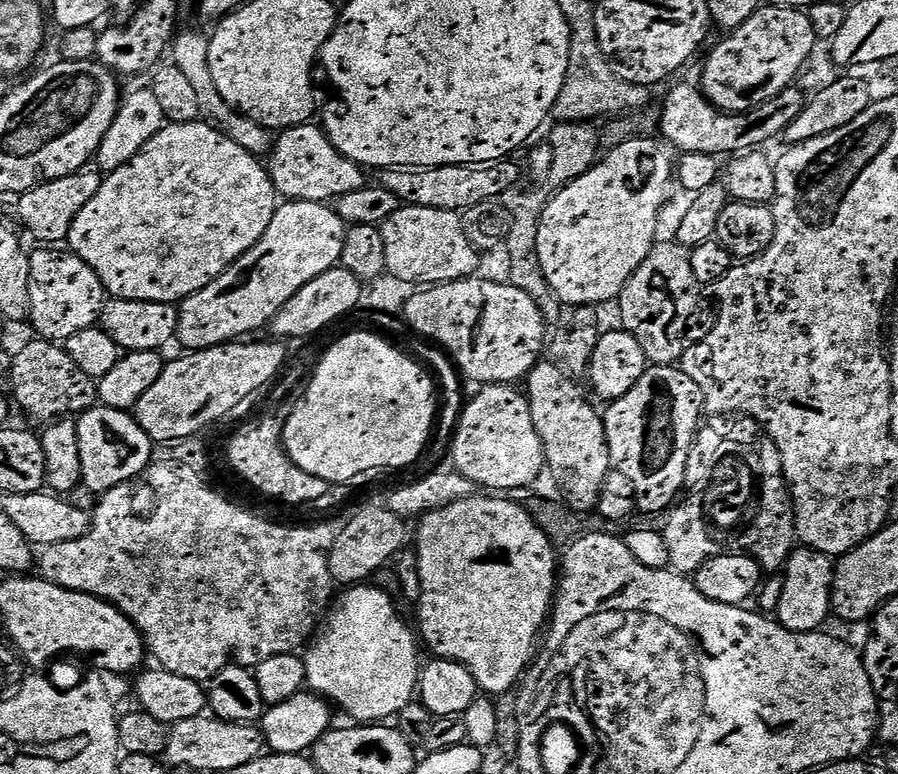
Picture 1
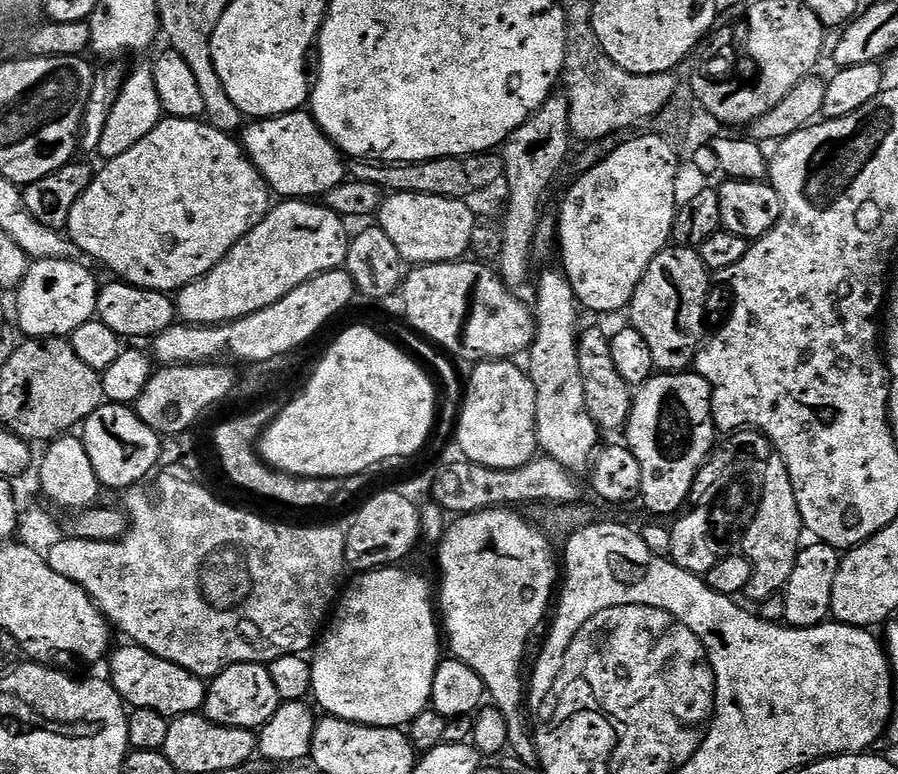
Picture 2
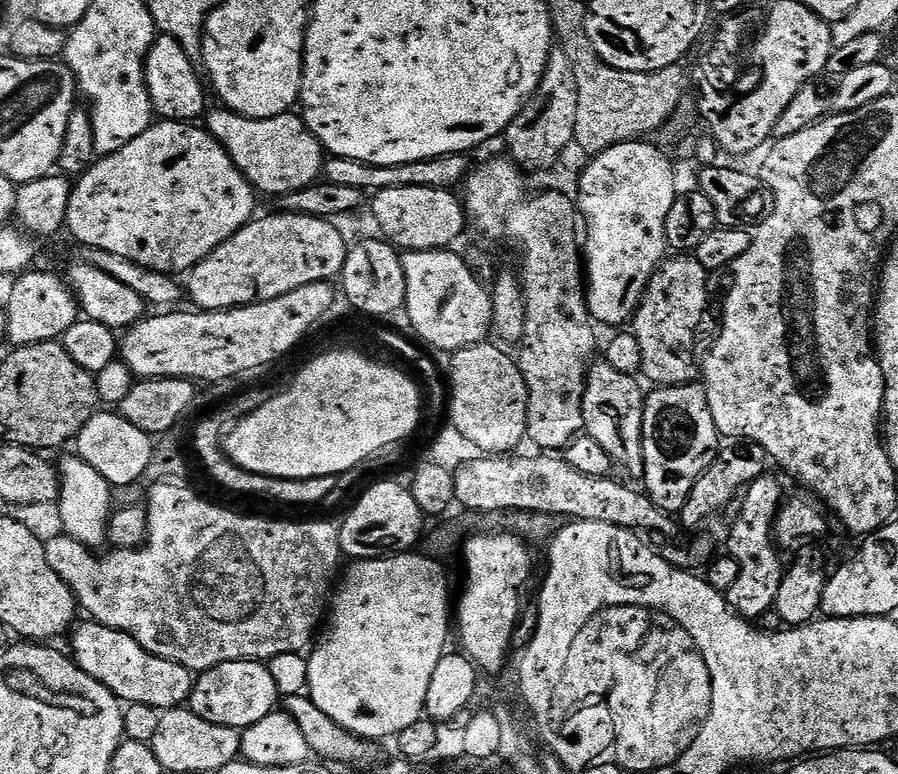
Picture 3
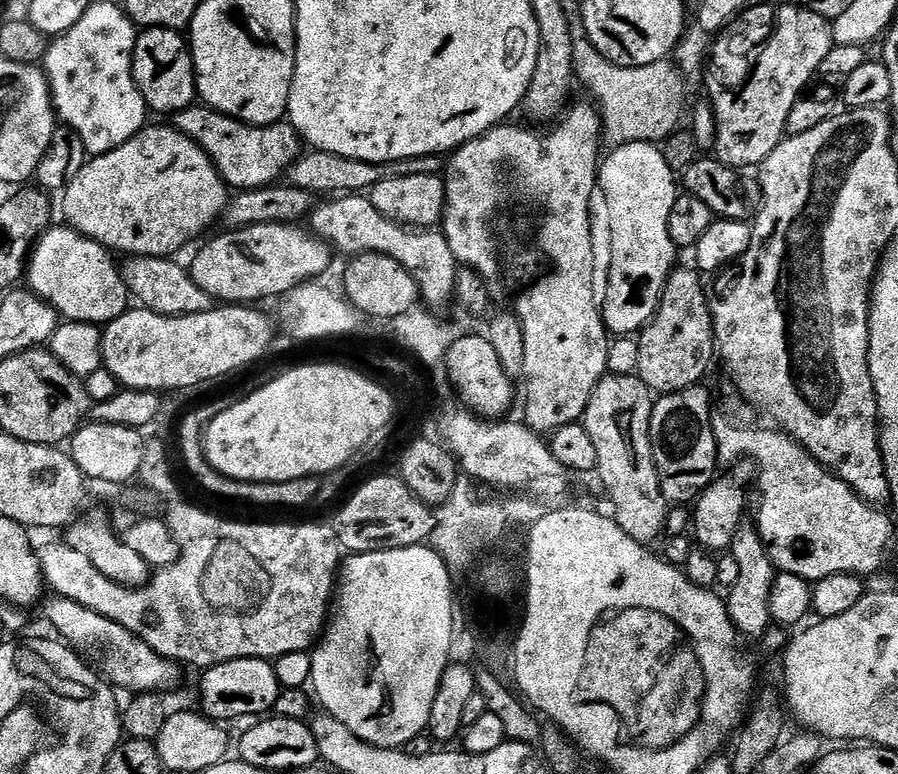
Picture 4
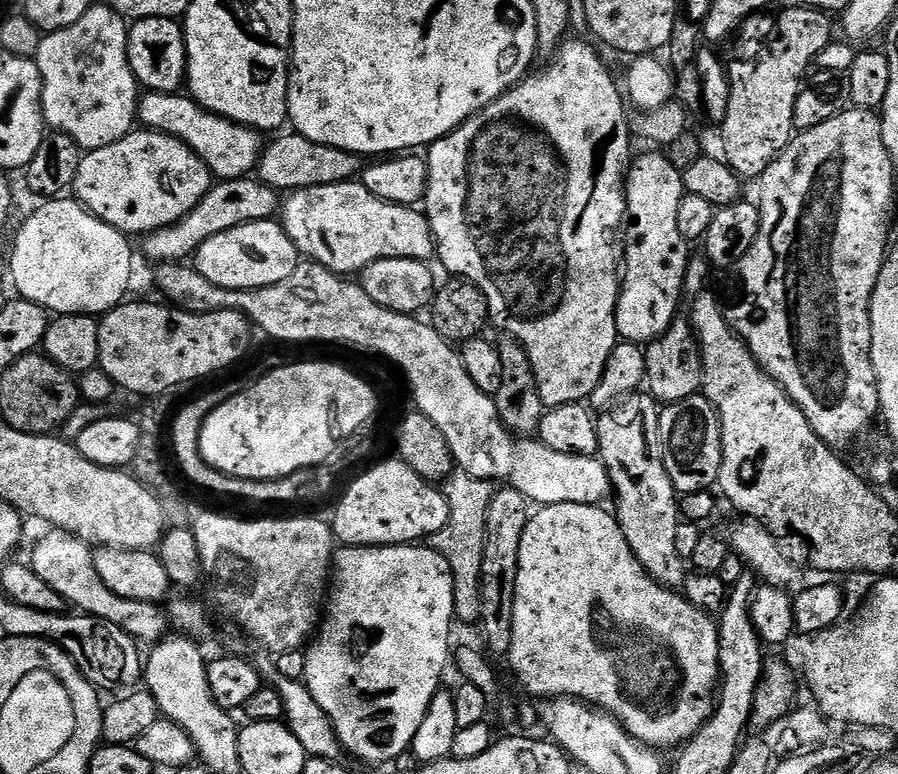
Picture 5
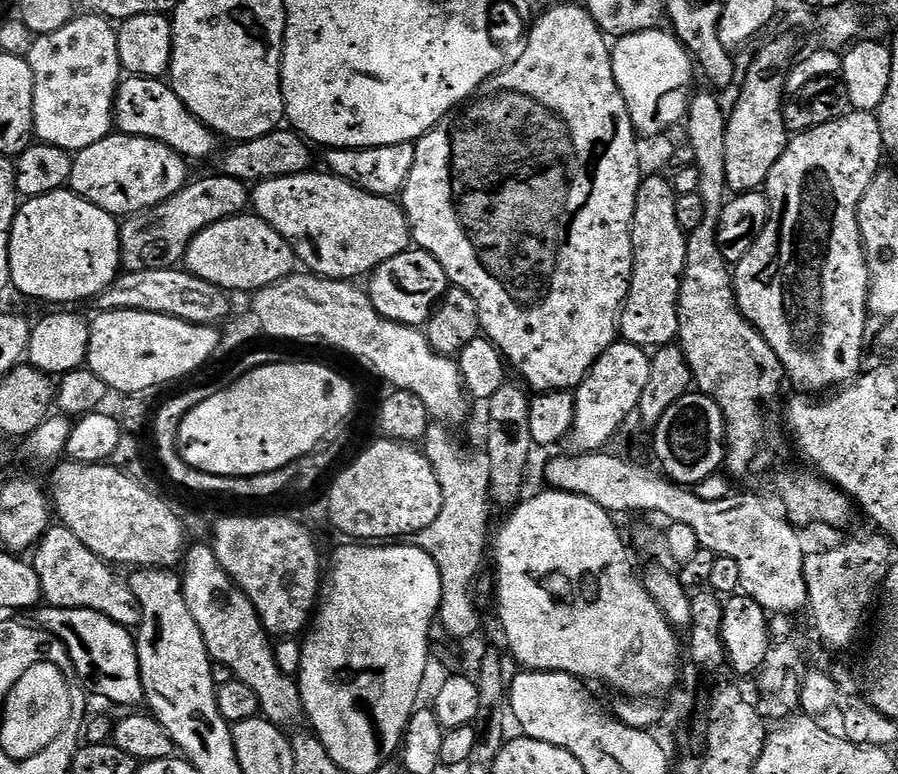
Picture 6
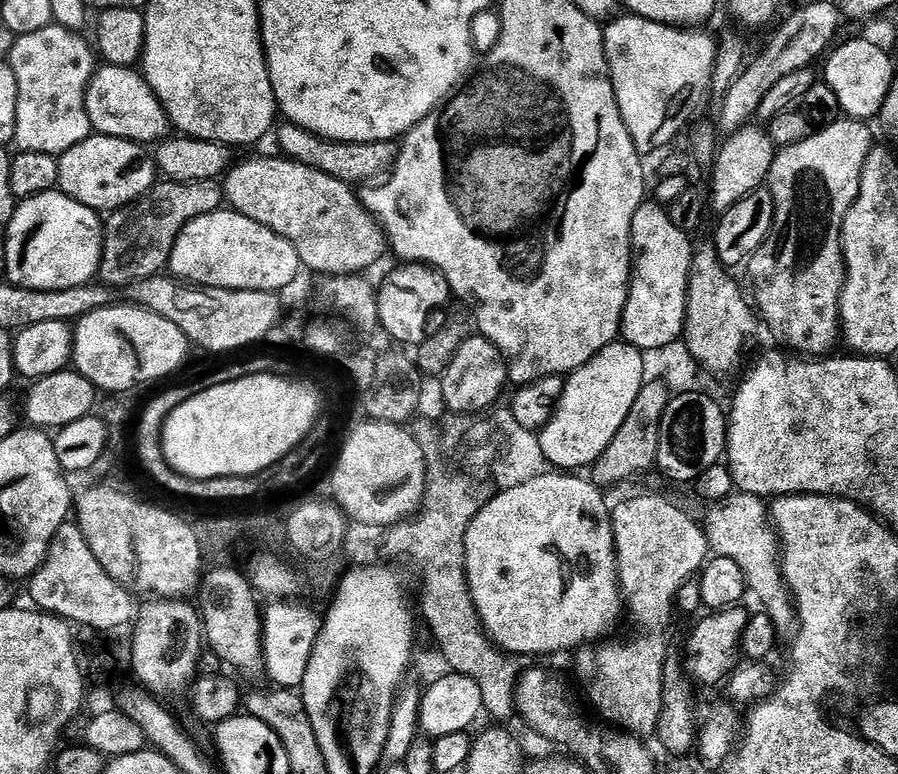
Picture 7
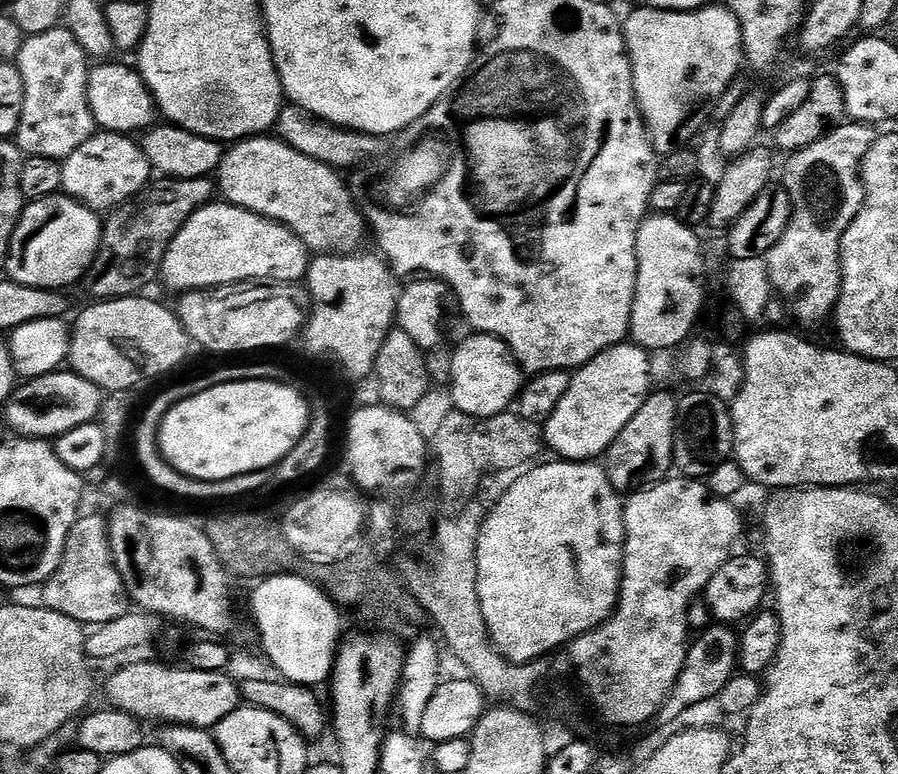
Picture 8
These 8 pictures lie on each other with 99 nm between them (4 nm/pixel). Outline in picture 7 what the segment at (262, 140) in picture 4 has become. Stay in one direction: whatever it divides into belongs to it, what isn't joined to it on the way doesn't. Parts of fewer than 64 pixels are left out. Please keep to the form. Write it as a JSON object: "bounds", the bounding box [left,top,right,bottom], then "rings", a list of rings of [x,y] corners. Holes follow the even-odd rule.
{"bounds":[87,66,174,146],"rings":[[[106,66],[97,71],[89,85],[87,106],[92,127],[101,136],[133,140],[136,144],[148,146],[151,140],[163,142],[169,139],[171,132],[168,131],[174,128],[164,101],[148,84],[147,76],[135,67]]]}

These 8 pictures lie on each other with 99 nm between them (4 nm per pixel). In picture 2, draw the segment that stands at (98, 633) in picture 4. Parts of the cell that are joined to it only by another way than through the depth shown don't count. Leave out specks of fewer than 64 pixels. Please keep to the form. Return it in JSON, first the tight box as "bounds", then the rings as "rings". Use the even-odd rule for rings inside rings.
{"bounds":[110,643,206,718],"rings":[[[129,643],[127,647],[120,648],[117,652],[115,649],[110,656],[110,682],[116,687],[116,693],[125,705],[133,709],[145,708],[156,711],[167,718],[190,716],[203,709],[206,684],[201,677],[190,674],[190,670],[174,662],[166,662],[166,658],[158,658],[153,652],[141,648],[139,644]]]}

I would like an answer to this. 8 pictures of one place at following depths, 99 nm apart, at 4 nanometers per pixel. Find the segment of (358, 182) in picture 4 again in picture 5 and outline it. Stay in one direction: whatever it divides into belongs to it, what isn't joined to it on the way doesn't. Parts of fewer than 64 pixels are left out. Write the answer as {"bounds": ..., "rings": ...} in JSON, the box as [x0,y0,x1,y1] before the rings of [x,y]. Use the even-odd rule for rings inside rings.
{"bounds":[255,134,362,194],"rings":[[[289,134],[277,135],[276,141],[269,143],[260,154],[255,175],[266,186],[276,189],[281,194],[296,192],[299,188],[347,184],[355,181],[362,172],[362,160],[355,152],[338,150],[334,146],[322,146],[310,142],[310,138]]]}

